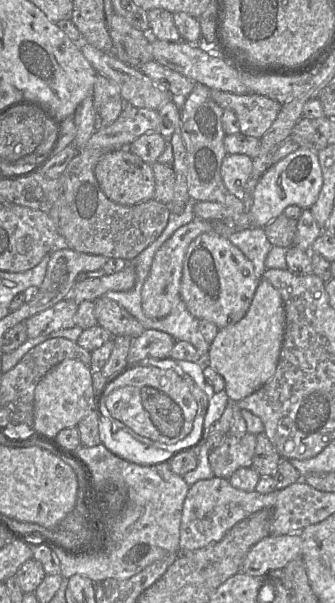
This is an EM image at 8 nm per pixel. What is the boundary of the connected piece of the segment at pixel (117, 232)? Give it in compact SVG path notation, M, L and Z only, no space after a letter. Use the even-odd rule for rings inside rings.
M82 149L69 162L61 174L61 194L48 212L53 220L58 234L68 242L69 248L86 254L101 255L108 258L121 258L132 262L142 251L152 244L164 231L168 224L169 206L154 199L125 206L111 201L100 188L94 175L94 168L98 161L110 149Z

